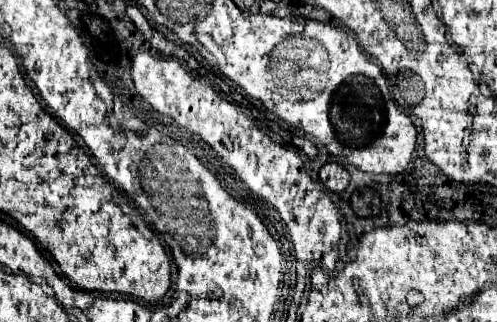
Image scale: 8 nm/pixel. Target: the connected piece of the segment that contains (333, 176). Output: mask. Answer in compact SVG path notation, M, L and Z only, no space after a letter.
M328 162L320 168L320 180L332 192L342 192L350 182L350 174L346 172L344 166L340 166L336 162Z

